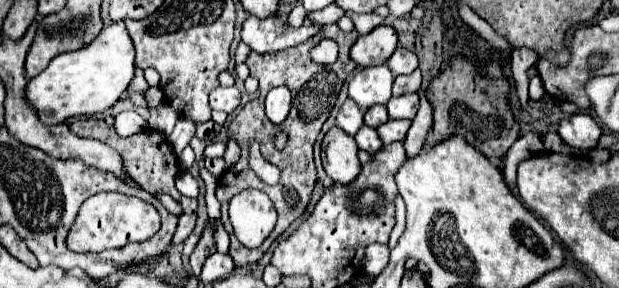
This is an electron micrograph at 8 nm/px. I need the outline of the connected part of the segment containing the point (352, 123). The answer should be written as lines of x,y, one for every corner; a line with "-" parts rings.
347,98
339,110
339,116
337,116
337,126
341,130
345,130
349,136
355,136
357,130
361,128
363,124
363,112
361,108
351,100

